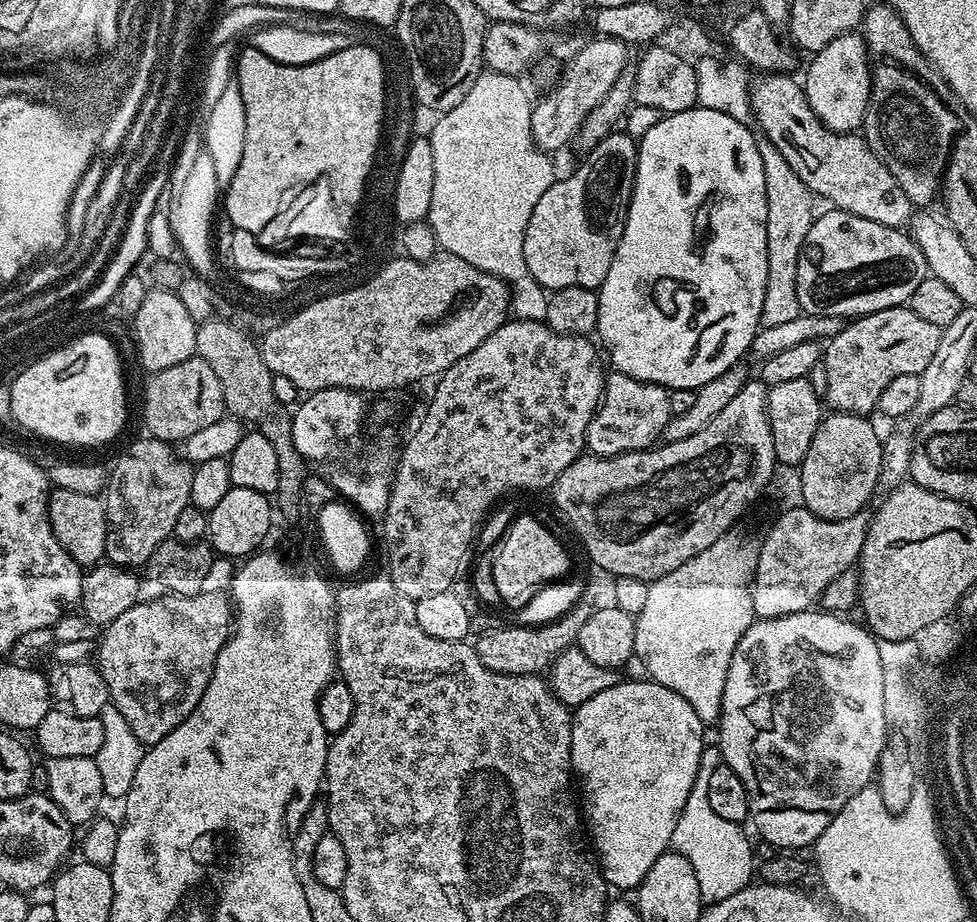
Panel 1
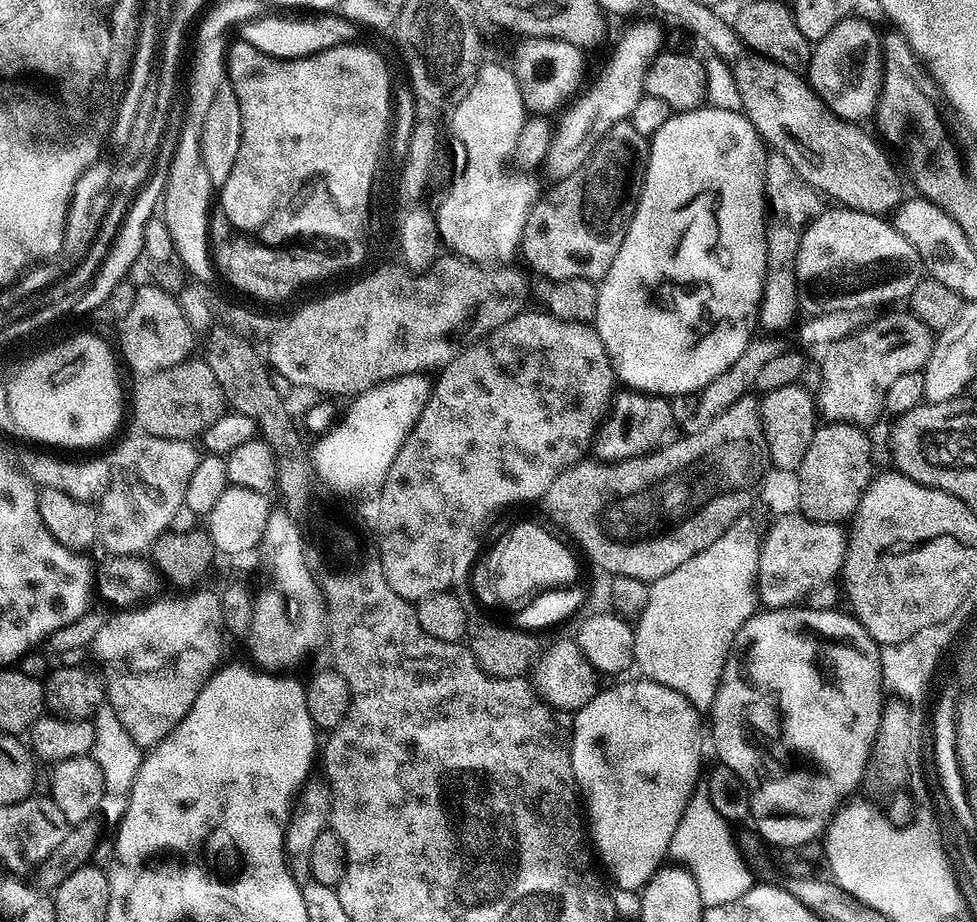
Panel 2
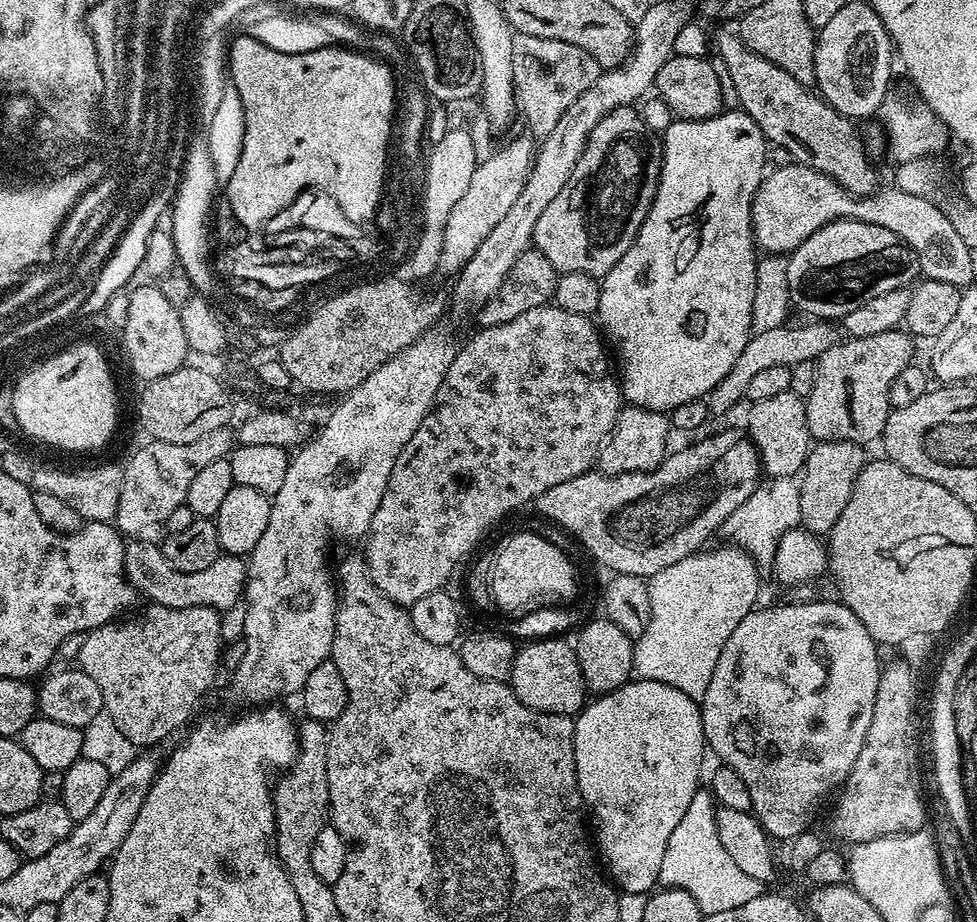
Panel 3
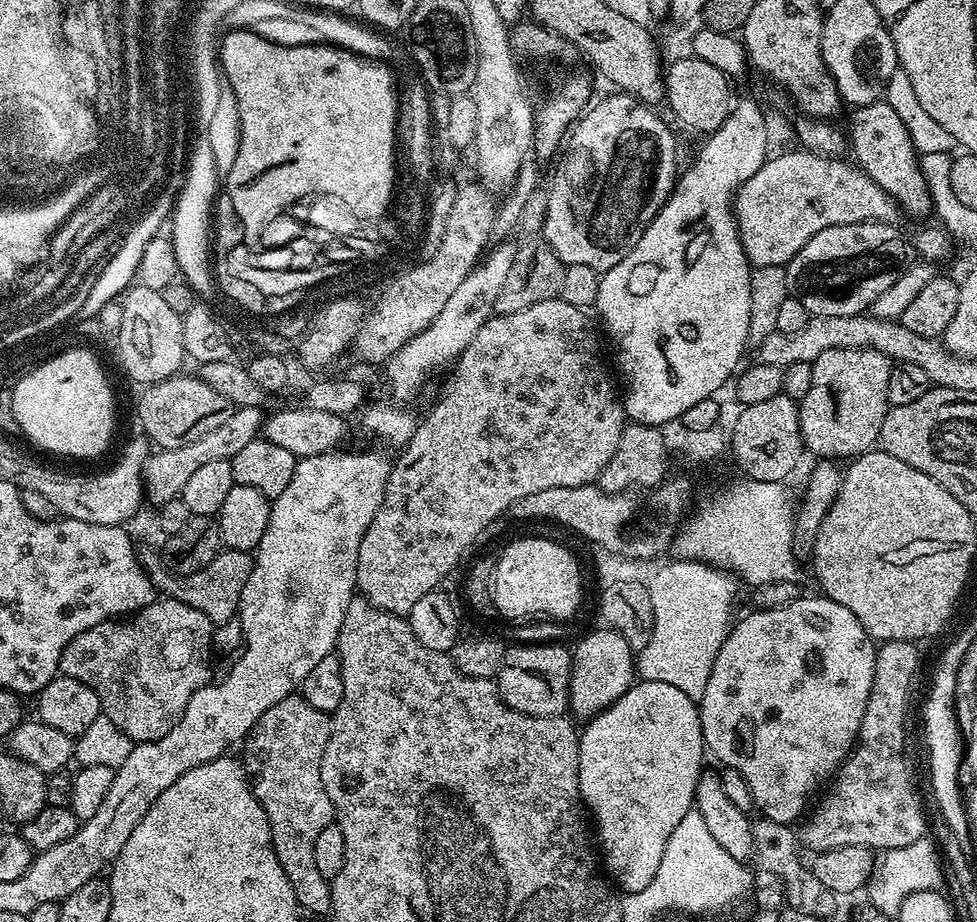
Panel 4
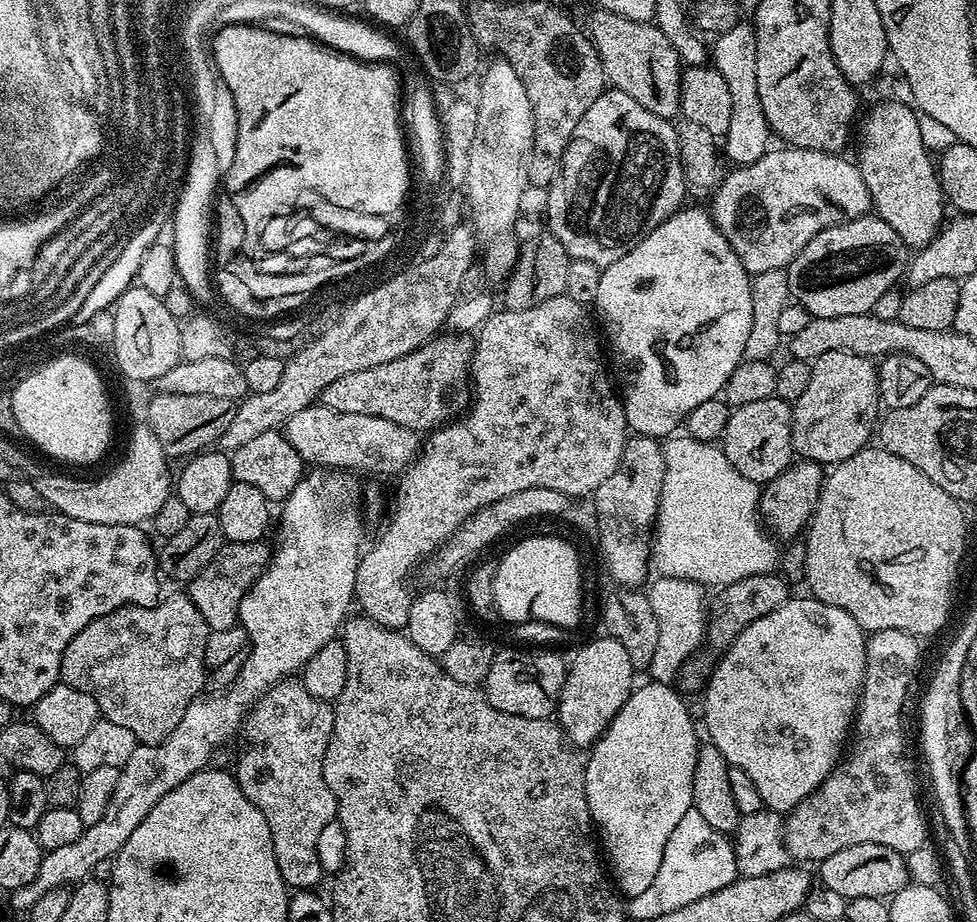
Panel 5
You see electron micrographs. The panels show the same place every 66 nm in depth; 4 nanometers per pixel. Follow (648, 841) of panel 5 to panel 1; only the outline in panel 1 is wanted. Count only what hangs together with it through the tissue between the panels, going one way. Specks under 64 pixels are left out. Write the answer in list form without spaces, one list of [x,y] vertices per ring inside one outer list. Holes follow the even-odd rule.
[[[651,678],[643,679],[621,679],[620,683],[602,690],[602,694],[594,694],[594,698],[590,698],[578,705],[572,718],[572,770],[578,777],[578,788],[582,793],[582,816],[586,821],[586,832],[590,837],[591,847],[595,851],[596,848],[600,851],[598,864],[604,873],[604,882],[613,889],[639,889],[640,884],[646,878],[646,874],[650,874],[650,866],[654,866],[654,862],[658,862],[661,854],[669,851],[672,835],[674,834],[674,826],[678,826],[678,818],[682,814],[682,806],[686,806],[686,798],[690,798],[690,790],[694,786],[694,778],[700,769],[700,759],[706,747],[706,741],[704,741],[706,725],[700,721],[698,714],[694,714],[694,706],[690,706],[690,702],[686,702],[686,698],[674,694],[674,690],[657,684]]]

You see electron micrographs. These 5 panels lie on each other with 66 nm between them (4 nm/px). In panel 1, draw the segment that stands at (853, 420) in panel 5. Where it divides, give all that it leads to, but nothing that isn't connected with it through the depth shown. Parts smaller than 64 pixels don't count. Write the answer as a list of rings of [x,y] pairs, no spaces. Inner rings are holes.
[[[907,306],[878,310],[845,323],[844,329],[837,336],[831,337],[822,348],[822,363],[828,387],[827,407],[829,404],[828,408],[837,413],[852,413],[862,417],[867,417],[870,412],[875,413],[882,398],[882,390],[886,390],[894,378],[902,378],[902,374],[919,376],[926,370],[926,366],[930,366],[930,358],[934,358],[934,350],[938,350],[941,331],[931,322],[918,318],[918,314],[914,314]]]

